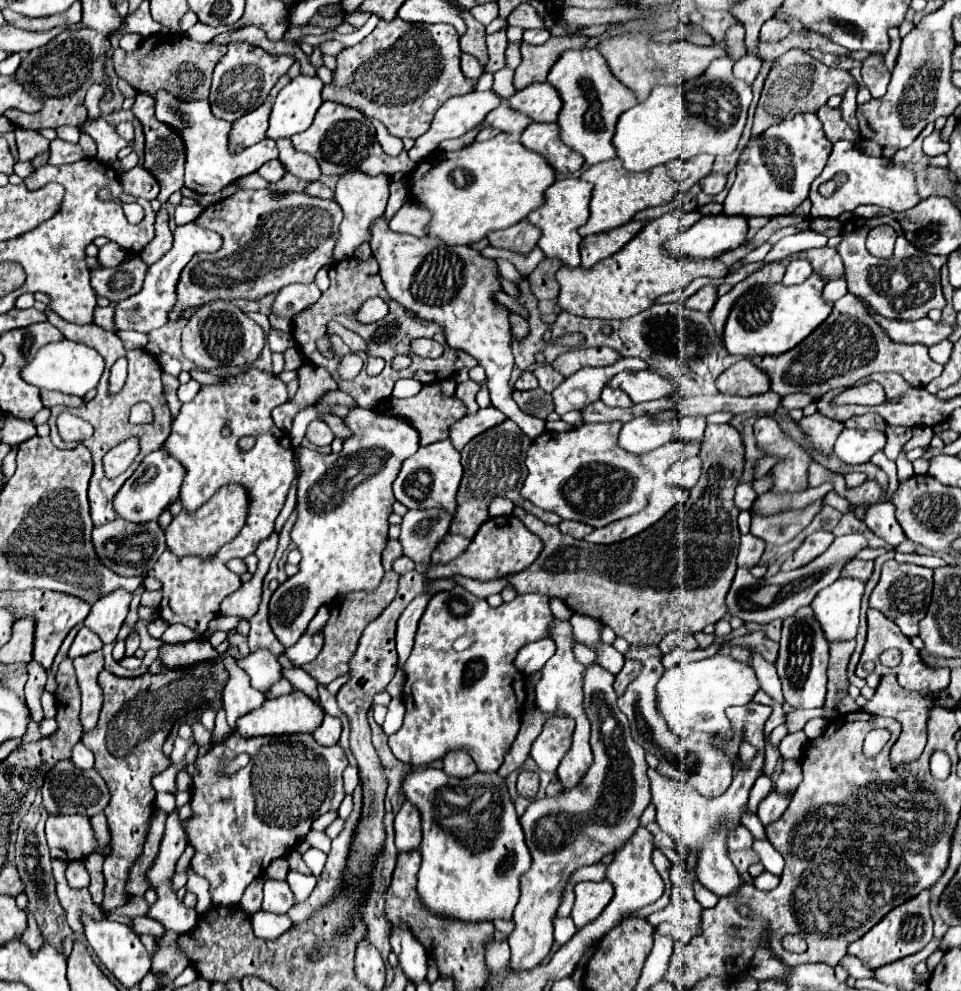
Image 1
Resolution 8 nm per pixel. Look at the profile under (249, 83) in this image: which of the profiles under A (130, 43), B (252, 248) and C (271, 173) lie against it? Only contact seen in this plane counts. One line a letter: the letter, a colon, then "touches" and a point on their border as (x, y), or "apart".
A: apart
B: apart
C: apart

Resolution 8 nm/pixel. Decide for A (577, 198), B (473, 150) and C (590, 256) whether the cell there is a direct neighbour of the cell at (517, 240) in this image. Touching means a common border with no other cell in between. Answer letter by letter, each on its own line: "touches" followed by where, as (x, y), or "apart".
A: touches (538, 229)
B: touches (505, 227)
C: apart

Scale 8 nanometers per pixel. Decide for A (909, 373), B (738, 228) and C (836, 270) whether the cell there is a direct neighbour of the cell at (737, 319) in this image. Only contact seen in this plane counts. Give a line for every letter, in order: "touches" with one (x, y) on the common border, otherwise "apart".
A: touches (799, 343)
B: apart
C: touches (819, 276)

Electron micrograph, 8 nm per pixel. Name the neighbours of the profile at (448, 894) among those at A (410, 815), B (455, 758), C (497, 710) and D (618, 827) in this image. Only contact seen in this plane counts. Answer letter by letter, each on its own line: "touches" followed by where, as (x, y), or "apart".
A: touches (420, 820)
B: touches (456, 776)
C: touches (418, 767)
D: touches (527, 871)

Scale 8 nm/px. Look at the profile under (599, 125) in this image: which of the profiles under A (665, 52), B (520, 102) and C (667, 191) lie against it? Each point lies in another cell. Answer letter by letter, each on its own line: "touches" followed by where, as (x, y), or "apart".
A: touches (614, 75)
B: touches (559, 98)
C: touches (602, 161)

